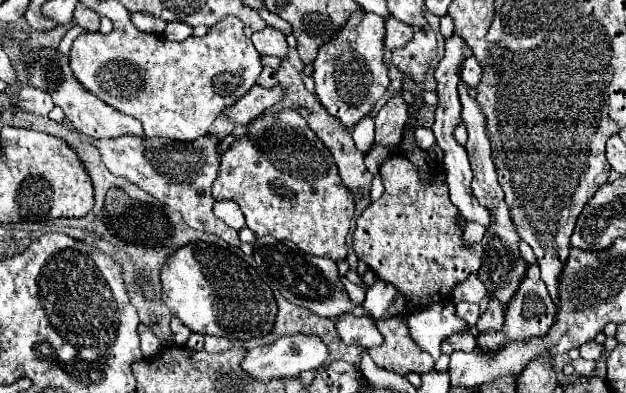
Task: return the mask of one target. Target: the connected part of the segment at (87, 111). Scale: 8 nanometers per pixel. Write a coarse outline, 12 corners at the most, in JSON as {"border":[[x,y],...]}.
{"border":[[32,55],[30,85],[94,139],[138,135],[140,121],[88,93],[68,57]]}

